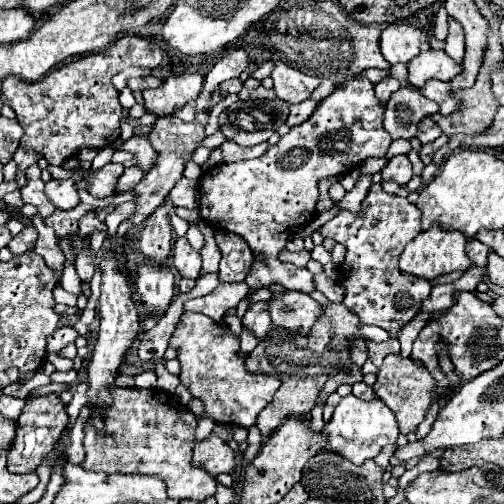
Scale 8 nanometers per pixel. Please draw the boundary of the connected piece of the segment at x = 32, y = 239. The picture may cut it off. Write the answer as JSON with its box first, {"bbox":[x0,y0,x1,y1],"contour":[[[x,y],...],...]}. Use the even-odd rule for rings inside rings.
{"bbox":[9,226,37,254],"contour":[[[27,226],[21,234],[17,234],[9,242],[9,250],[13,254],[25,254],[25,252],[29,252],[29,250],[35,248],[35,242],[37,242],[37,230],[33,226]]]}

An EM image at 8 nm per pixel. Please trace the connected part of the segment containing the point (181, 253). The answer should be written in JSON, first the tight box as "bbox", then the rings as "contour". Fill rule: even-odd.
{"bbox":[173,238,201,278],"contour":[[[177,238],[173,246],[173,264],[183,278],[199,278],[201,272],[201,254],[191,248],[187,238]]]}

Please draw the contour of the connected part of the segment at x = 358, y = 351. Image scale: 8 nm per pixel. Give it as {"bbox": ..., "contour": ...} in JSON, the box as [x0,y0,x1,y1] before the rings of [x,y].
{"bbox":[351,340,367,370],"contour":[[[357,340],[355,346],[353,346],[353,350],[351,350],[351,362],[361,370],[363,364],[365,364],[365,360],[367,360],[367,348],[365,348],[365,342],[363,342],[363,340]]]}

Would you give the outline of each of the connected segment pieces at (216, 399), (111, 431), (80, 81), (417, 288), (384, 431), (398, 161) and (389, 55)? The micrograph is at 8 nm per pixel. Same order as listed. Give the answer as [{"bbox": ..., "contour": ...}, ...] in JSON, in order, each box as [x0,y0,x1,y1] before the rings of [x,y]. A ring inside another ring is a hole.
[{"bbox":[169,312,281,428],"contour":[[[185,312],[171,336],[169,346],[179,350],[177,360],[181,362],[181,382],[193,398],[203,402],[201,418],[211,418],[217,424],[251,428],[259,412],[273,400],[281,386],[279,378],[249,372],[245,368],[245,358],[249,354],[241,352],[239,338],[225,324],[203,314]]]},{"bbox":[85,386,217,502],"contour":[[[111,386],[113,404],[107,408],[107,436],[95,440],[91,432],[85,432],[85,470],[107,474],[159,474],[167,480],[167,492],[171,498],[191,498],[203,502],[217,492],[217,482],[205,470],[191,464],[193,436],[197,418],[173,402],[163,392],[141,388],[117,388]]]},{"bbox":[1,36,161,166],"contour":[[[123,36],[99,54],[85,56],[77,62],[53,70],[39,82],[27,82],[17,76],[3,80],[1,92],[7,104],[17,112],[17,120],[25,130],[21,148],[41,152],[49,164],[61,166],[63,160],[77,154],[79,146],[105,148],[119,138],[121,106],[119,92],[111,84],[111,76],[129,68],[157,68],[161,64],[161,48],[139,36]]]},{"bbox":[321,184,431,338],"contour":[[[373,184],[367,198],[363,200],[363,212],[351,214],[341,212],[329,220],[321,234],[347,248],[345,262],[339,268],[339,282],[347,294],[343,304],[351,308],[361,324],[379,326],[389,332],[389,338],[397,338],[399,330],[419,314],[421,304],[431,294],[431,282],[415,280],[399,270],[399,256],[405,246],[421,232],[421,212],[407,198],[387,194],[381,184]]]},{"bbox":[323,394,399,466],"contour":[[[349,394],[345,396],[339,406],[333,412],[333,418],[329,424],[323,426],[323,436],[327,438],[327,444],[323,446],[325,452],[333,452],[341,458],[351,460],[353,464],[361,466],[365,460],[375,458],[383,446],[395,444],[399,436],[399,428],[395,424],[395,414],[383,404],[383,400],[359,400],[357,396]]]},{"bbox":[381,154,413,184],"contour":[[[405,154],[395,156],[381,170],[381,174],[383,174],[383,180],[391,180],[391,182],[397,182],[397,184],[407,184],[411,180],[411,176],[413,176],[411,162],[409,162],[409,158]]]},{"bbox":[381,24,429,64],"contour":[[[389,24],[381,32],[381,52],[389,64],[407,64],[411,58],[429,48],[427,32],[417,26]]]}]

